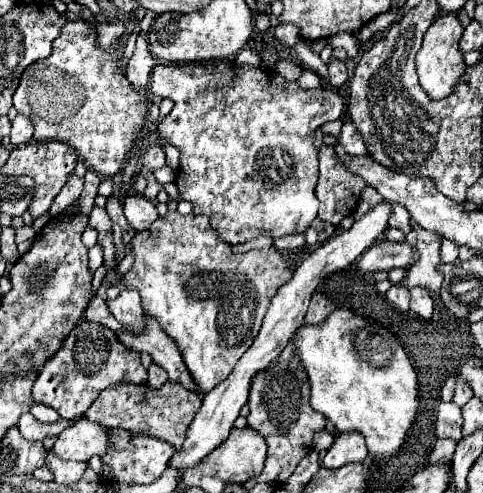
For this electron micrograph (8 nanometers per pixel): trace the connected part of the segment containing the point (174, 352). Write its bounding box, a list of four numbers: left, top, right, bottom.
[118,317,204,397]

